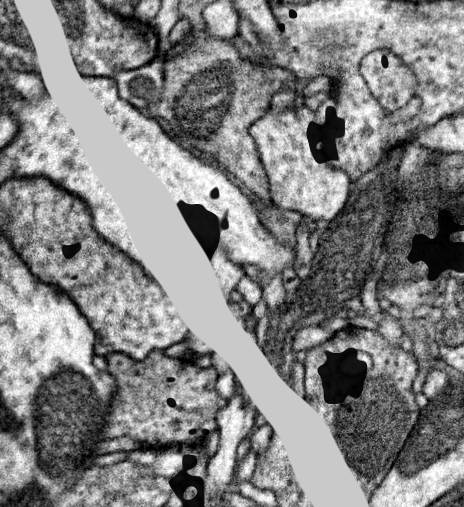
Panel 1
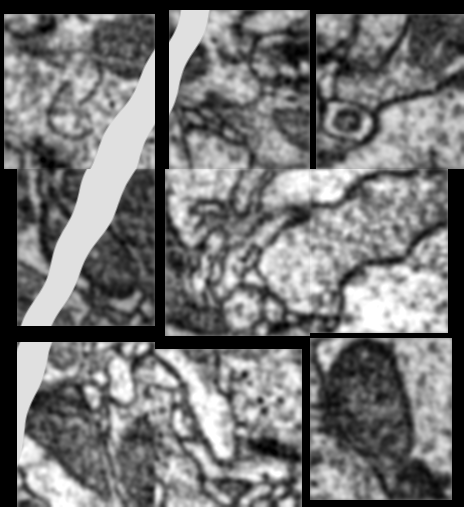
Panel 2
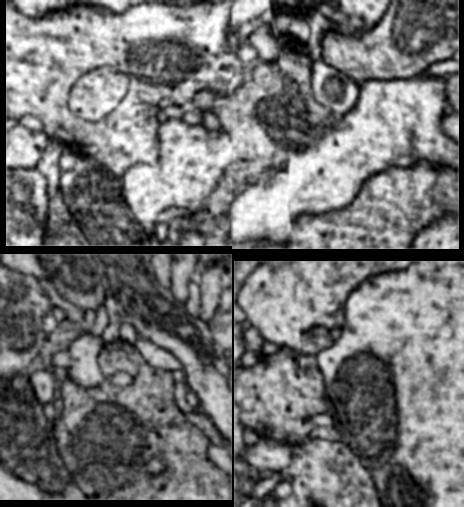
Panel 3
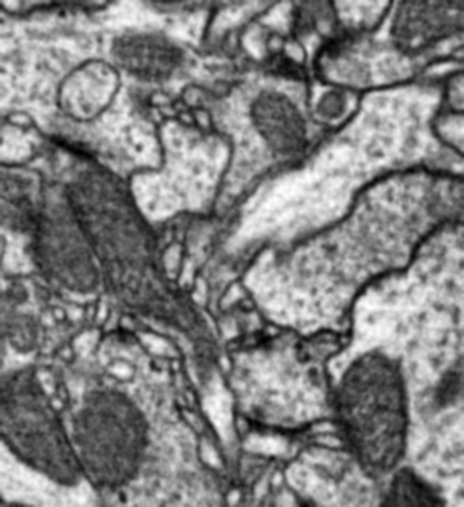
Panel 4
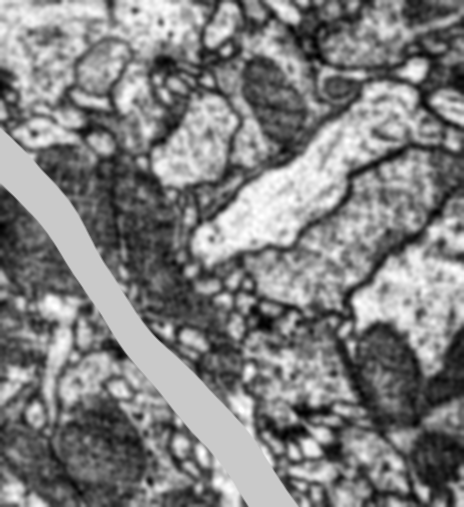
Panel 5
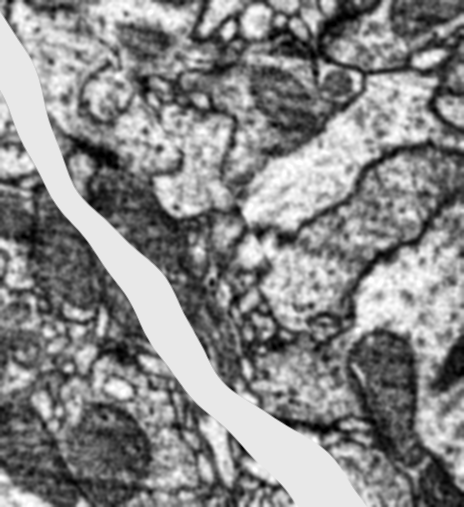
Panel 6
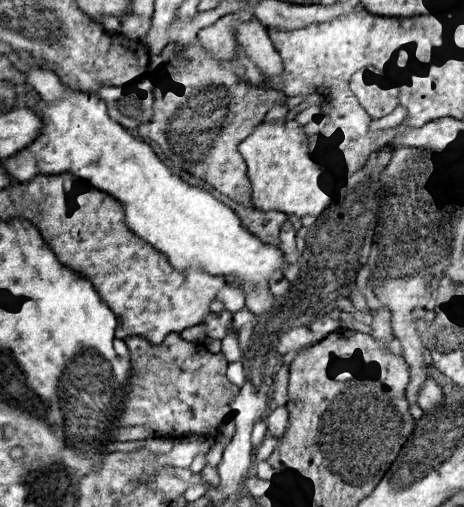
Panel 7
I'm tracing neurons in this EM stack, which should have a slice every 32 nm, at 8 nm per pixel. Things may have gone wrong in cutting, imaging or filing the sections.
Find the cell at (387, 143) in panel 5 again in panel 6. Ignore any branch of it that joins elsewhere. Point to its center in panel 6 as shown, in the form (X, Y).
(396, 113)

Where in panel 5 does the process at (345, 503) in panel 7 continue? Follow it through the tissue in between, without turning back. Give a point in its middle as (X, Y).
(118, 454)

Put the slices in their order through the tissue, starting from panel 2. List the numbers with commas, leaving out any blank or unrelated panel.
2, 3, 4, 6, 1, 7, 5

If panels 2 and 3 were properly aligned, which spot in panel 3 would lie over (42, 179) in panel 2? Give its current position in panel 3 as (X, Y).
(49, 187)

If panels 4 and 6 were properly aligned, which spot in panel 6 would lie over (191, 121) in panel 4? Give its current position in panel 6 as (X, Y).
(189, 105)

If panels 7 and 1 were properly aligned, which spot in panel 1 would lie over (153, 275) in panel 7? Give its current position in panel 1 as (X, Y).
(129, 288)

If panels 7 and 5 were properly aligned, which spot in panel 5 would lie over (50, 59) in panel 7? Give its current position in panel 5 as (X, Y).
(413, 42)

